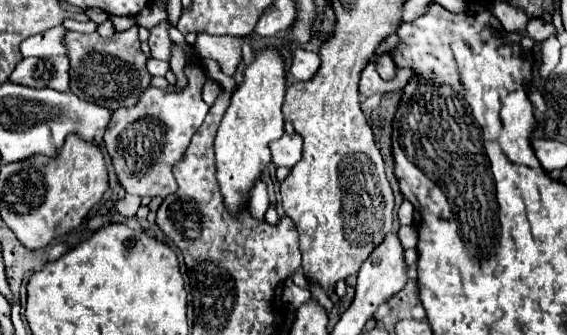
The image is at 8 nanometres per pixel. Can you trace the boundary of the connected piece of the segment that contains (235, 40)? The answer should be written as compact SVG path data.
M198 35L194 49L202 59L214 59L220 63L222 71L226 75L232 75L242 59L240 47L246 43L244 37L210 37L210 35Z

